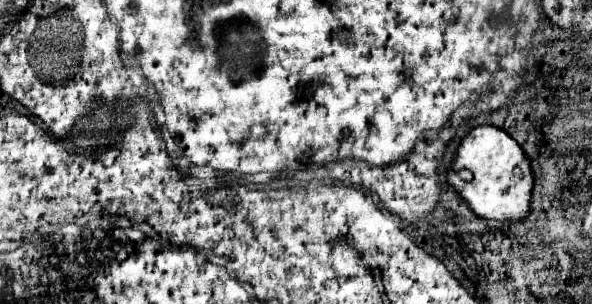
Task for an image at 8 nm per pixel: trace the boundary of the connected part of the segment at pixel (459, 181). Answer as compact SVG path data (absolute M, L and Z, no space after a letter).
M482 124L472 128L458 144L456 156L446 170L448 184L480 218L494 218L500 222L524 218L530 210L532 170L524 150L502 128Z

